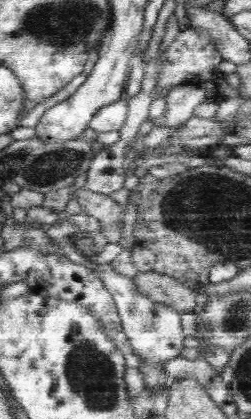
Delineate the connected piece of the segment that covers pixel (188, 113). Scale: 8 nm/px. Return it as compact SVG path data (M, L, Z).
M210 82L199 87L185 85L175 87L165 100L165 110L157 117L151 117L155 128L175 128L193 117L194 110L201 104L207 92L215 92Z

